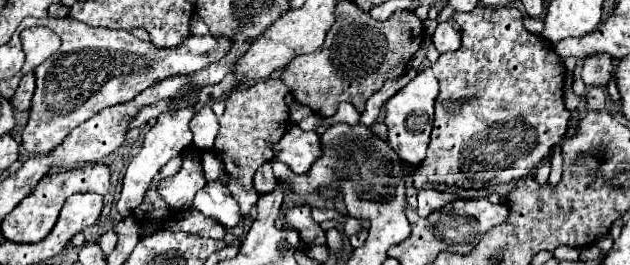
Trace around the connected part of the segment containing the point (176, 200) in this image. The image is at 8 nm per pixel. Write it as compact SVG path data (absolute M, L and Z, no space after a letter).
M194 148L184 150L182 158L184 161L181 170L176 175L161 180L166 182L160 182L157 188L158 193L170 204L174 212L190 208L198 192L198 186L202 188L206 184L198 152Z

